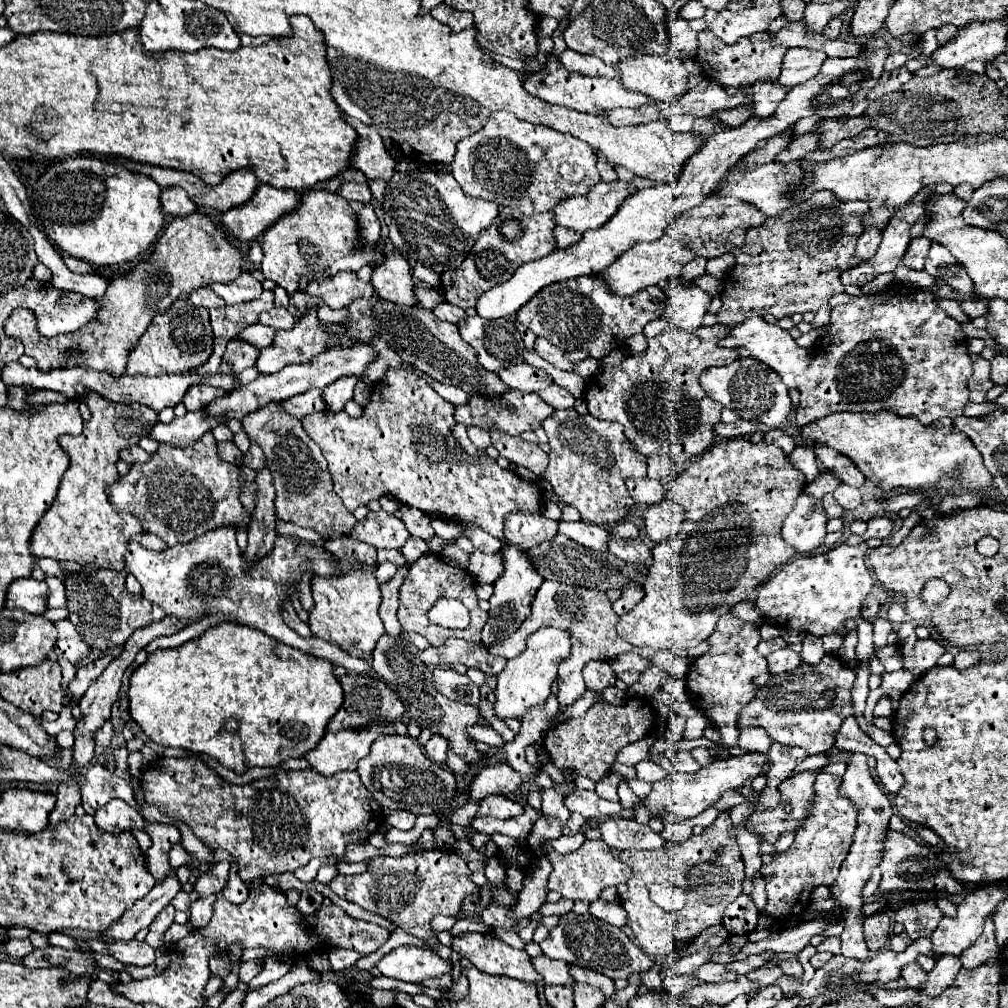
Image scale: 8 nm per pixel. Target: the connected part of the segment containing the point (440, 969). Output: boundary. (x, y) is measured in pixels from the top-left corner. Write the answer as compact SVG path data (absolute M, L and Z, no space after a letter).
M397 947L381 961L377 961L375 967L385 977L409 983L435 979L451 971L449 961L443 961L435 951L425 951L419 947Z

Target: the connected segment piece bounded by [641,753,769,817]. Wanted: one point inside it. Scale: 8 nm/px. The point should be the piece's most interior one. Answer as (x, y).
(688, 795)

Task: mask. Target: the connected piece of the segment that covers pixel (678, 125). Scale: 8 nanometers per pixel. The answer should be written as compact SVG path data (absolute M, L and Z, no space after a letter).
M679 115L679 117L671 117L667 123L673 131L689 131L693 125L693 119L687 115Z

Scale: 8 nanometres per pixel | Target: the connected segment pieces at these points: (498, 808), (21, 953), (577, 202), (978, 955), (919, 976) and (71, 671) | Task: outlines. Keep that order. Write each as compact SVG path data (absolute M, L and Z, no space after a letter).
M489 795L487 799L483 799L479 803L479 811L477 813L489 815L489 817L497 817L497 819L509 819L509 817L521 815L523 813L523 805L517 803L517 801L511 801L511 799L503 797L503 795Z
M9 939L5 943L5 953L9 957L17 957L17 959L23 959L25 955L29 955L33 951L29 939Z
M633 177L629 183L617 179L617 181L611 181L611 183L605 183L605 181L599 181L595 187L591 187L591 191L587 195L579 195L579 197L569 197L565 199L563 203L559 203L553 211L555 211L555 221L557 225L563 225L567 229L573 229L573 231L589 231L589 229L595 229L595 227L601 227L607 223L607 219L611 219L615 215L615 211L619 209L619 205L635 191L639 189L647 189L647 187L653 187L655 183L647 183L647 179L639 179L639 177Z
M987 917L985 929L983 929L981 937L979 937L971 947L967 947L967 951L963 951L963 955L961 955L959 959L961 959L961 963L963 963L965 969L975 969L975 967L983 965L987 959L993 959L997 947L999 947L999 945L997 945L997 941L995 941L993 919Z
M915 961L915 963L909 963L907 967L903 967L901 977L903 977L903 981L905 981L909 987L919 987L919 985L925 983L927 971L923 971L921 965Z
M51 651L47 658L56 661L62 669L62 687L63 691L66 692L69 683L75 678L76 668L75 666L69 662L67 659L59 657L54 651Z

